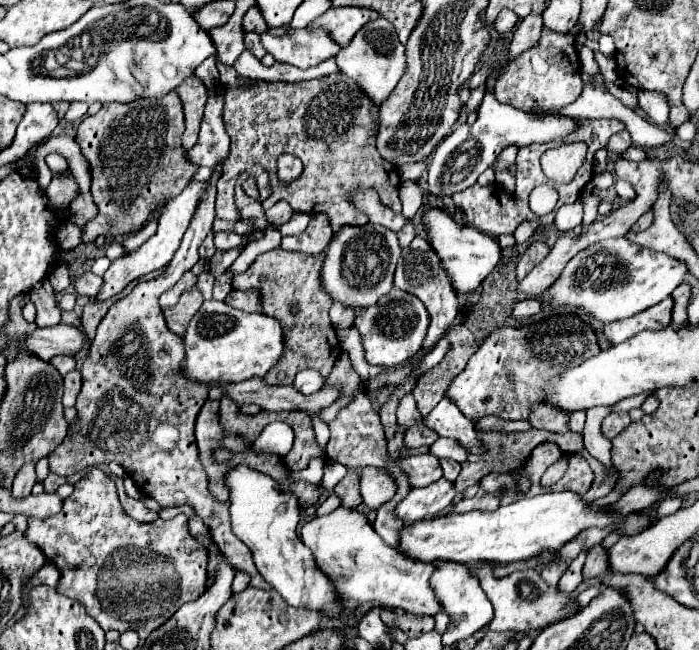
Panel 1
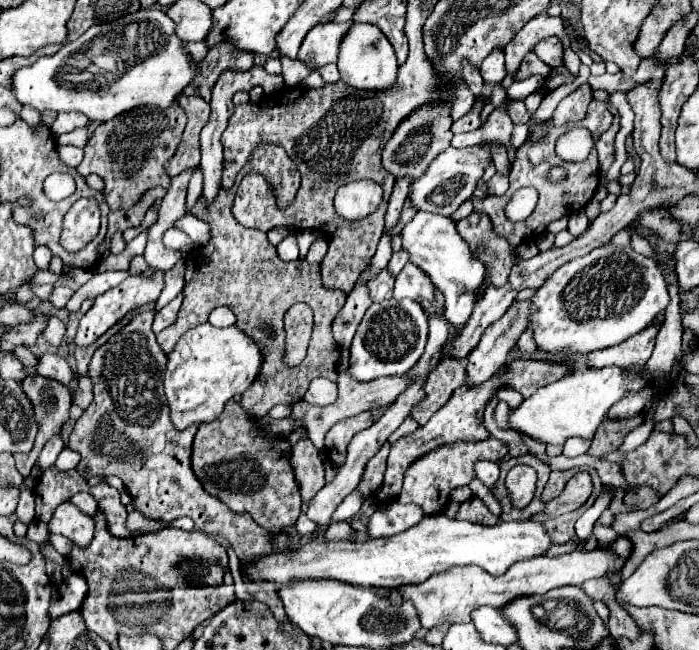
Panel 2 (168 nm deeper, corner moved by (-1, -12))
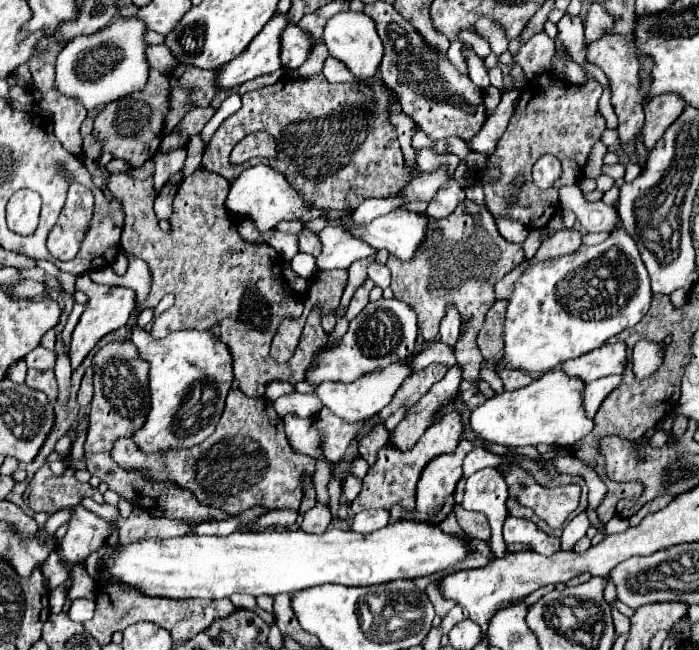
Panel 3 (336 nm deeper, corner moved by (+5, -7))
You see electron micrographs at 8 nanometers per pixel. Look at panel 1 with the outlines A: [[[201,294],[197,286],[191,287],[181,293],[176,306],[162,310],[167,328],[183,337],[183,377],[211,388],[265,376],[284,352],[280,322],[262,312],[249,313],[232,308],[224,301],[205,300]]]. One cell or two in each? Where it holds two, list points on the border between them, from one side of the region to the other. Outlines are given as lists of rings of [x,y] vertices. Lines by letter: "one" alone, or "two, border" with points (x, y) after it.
A: two, border (204, 299), (188, 322), (183, 336)

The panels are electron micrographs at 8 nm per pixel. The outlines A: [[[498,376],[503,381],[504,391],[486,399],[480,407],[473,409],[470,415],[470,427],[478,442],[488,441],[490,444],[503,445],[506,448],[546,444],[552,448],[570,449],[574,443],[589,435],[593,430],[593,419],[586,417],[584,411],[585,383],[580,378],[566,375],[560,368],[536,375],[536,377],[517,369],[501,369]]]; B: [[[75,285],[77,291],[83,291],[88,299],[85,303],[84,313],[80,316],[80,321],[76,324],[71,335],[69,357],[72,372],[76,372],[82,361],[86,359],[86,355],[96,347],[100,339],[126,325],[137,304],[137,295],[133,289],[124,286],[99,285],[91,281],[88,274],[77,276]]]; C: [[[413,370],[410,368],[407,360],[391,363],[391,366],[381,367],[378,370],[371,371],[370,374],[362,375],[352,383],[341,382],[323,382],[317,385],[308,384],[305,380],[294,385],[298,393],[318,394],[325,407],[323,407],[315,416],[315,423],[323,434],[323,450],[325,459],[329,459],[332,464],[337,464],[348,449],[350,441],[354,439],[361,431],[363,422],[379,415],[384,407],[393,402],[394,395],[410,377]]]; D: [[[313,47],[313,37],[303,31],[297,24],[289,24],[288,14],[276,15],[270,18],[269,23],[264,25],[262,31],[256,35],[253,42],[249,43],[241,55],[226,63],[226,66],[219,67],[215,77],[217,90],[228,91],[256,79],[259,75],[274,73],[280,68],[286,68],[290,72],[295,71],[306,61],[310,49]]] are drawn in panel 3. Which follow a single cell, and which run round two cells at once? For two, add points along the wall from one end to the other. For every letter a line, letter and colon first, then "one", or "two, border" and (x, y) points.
A: two, border (535, 377), (526, 386), (504, 390)
B: one
C: two, border (325, 406), (348, 422), (362, 423)
D: two, border (288, 23), (280, 33), (279, 63), (281, 67)

